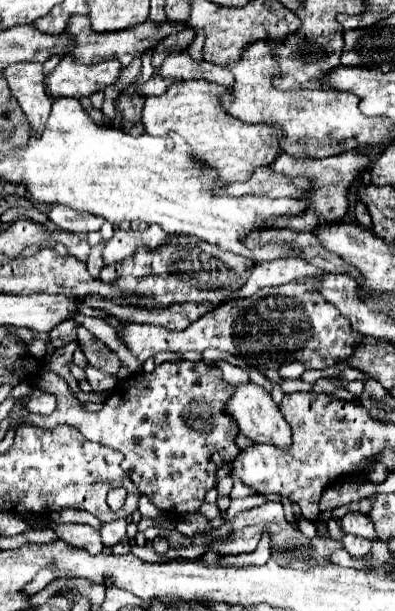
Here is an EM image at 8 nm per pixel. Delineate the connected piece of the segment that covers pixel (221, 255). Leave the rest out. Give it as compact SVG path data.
M173 234L171 240L157 250L137 250L137 254L105 266L101 270L101 280L117 282L121 294L141 294L141 298L145 298L145 308L167 308L183 302L209 302L219 306L233 290L247 282L251 268L253 262L249 258L225 252L209 242L201 242L201 238Z

